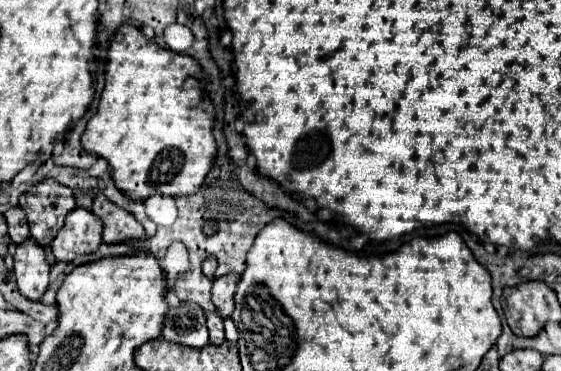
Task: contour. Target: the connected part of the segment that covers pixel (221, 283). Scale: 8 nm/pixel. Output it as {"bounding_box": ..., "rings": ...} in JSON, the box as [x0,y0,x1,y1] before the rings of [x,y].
{"bounding_box":[212,274,238,318],"rings":[[[226,274],[214,280],[212,286],[212,302],[218,308],[218,314],[222,318],[228,318],[234,310],[234,292],[236,292],[238,276],[236,274]]]}

